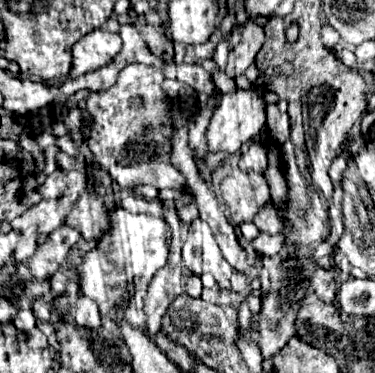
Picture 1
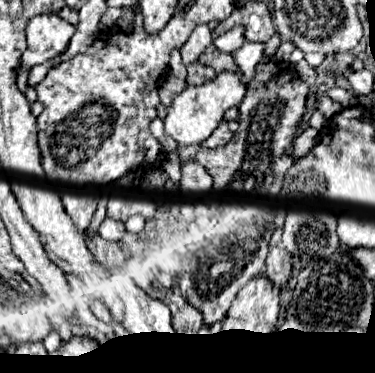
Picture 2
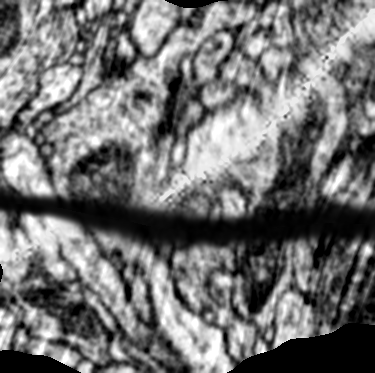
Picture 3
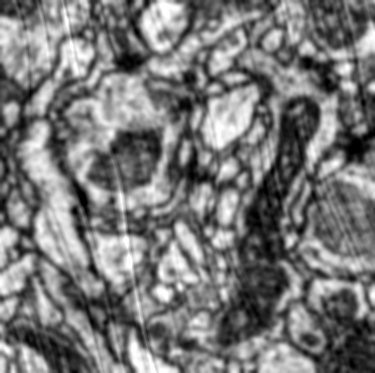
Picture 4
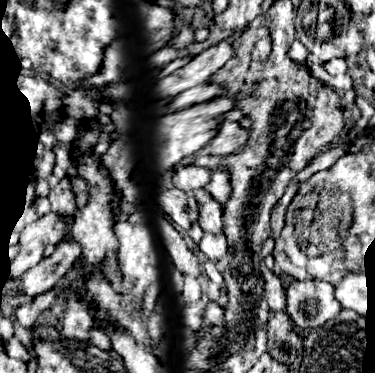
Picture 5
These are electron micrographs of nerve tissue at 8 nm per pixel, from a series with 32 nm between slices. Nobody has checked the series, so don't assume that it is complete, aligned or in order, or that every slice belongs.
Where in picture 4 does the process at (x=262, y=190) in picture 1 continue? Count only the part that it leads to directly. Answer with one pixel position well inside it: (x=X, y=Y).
(x=199, y=196)

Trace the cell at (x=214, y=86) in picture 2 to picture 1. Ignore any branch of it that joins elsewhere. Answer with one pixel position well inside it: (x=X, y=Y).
(x=242, y=115)

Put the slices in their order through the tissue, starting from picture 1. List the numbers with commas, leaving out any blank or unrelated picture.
1, 5, 4, 3, 2

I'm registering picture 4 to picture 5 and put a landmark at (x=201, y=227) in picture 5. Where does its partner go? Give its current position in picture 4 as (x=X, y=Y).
(x=216, y=225)

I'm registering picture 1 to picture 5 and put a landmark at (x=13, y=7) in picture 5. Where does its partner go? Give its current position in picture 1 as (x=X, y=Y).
(x=0, y=15)

